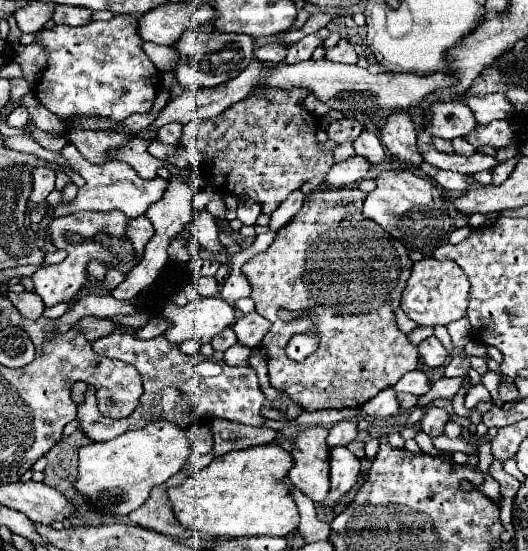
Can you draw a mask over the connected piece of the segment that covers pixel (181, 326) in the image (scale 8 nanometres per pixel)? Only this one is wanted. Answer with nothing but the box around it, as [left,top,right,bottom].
[162,296,236,344]

